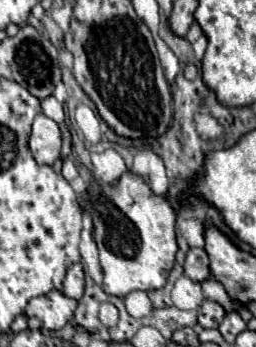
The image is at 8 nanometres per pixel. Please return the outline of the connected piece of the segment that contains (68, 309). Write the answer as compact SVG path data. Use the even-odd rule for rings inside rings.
M49 291L47 295L29 299L25 313L27 317L41 319L45 329L55 331L61 329L73 317L75 307L77 307L75 299L69 299L61 291Z

